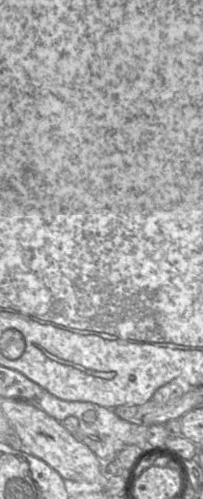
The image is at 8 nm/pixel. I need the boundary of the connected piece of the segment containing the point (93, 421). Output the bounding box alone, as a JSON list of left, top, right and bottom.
[37,391,140,463]

